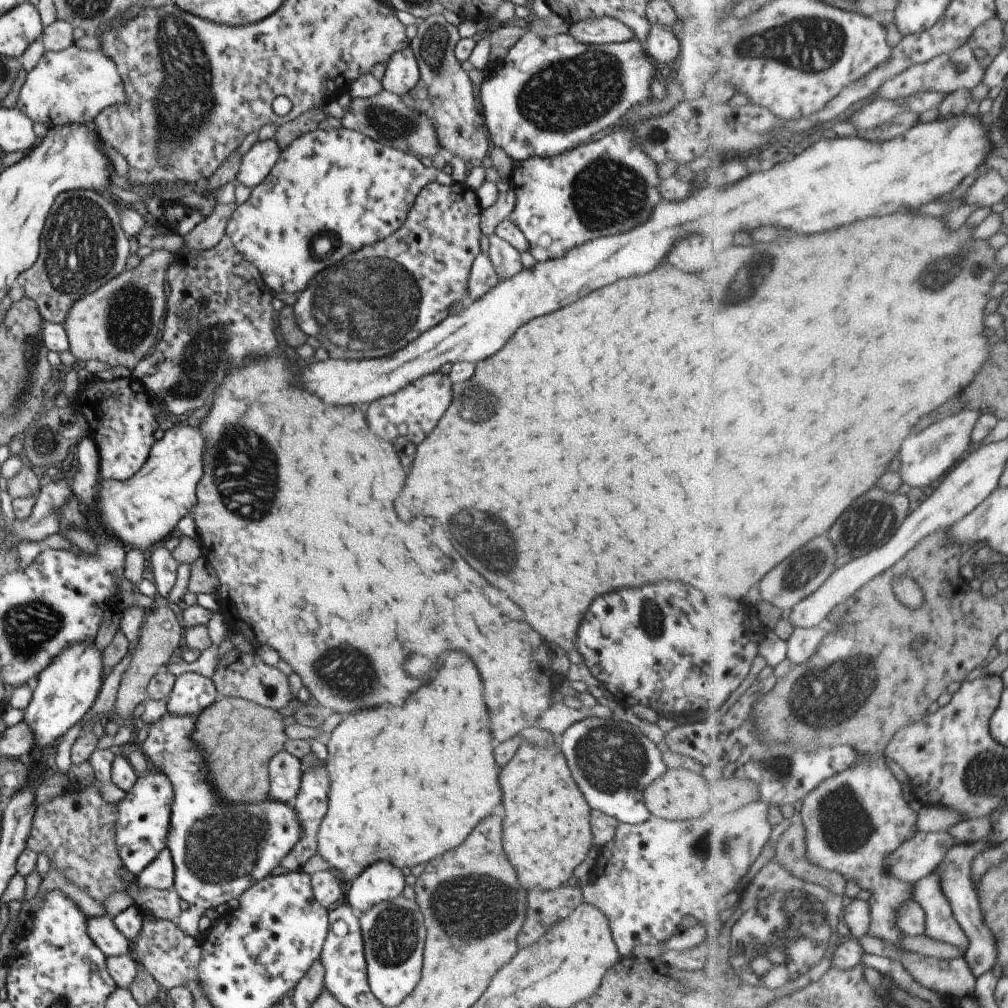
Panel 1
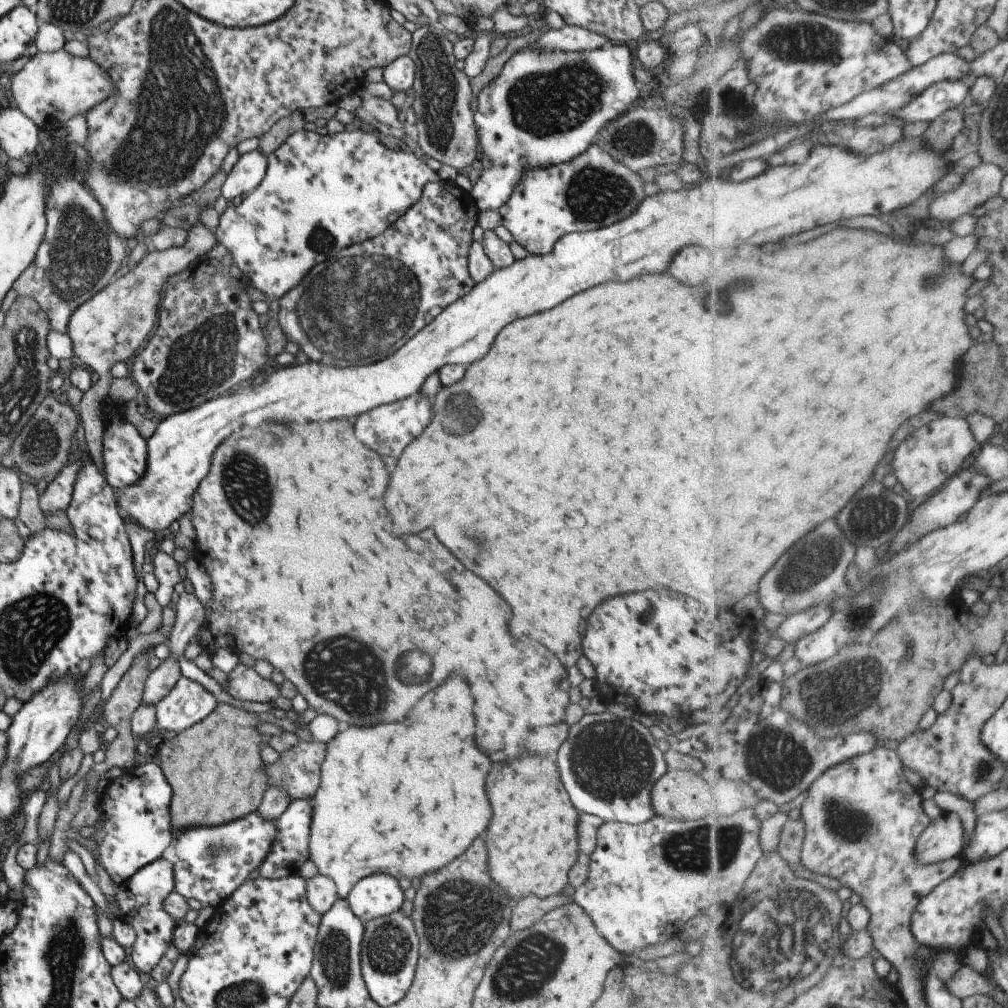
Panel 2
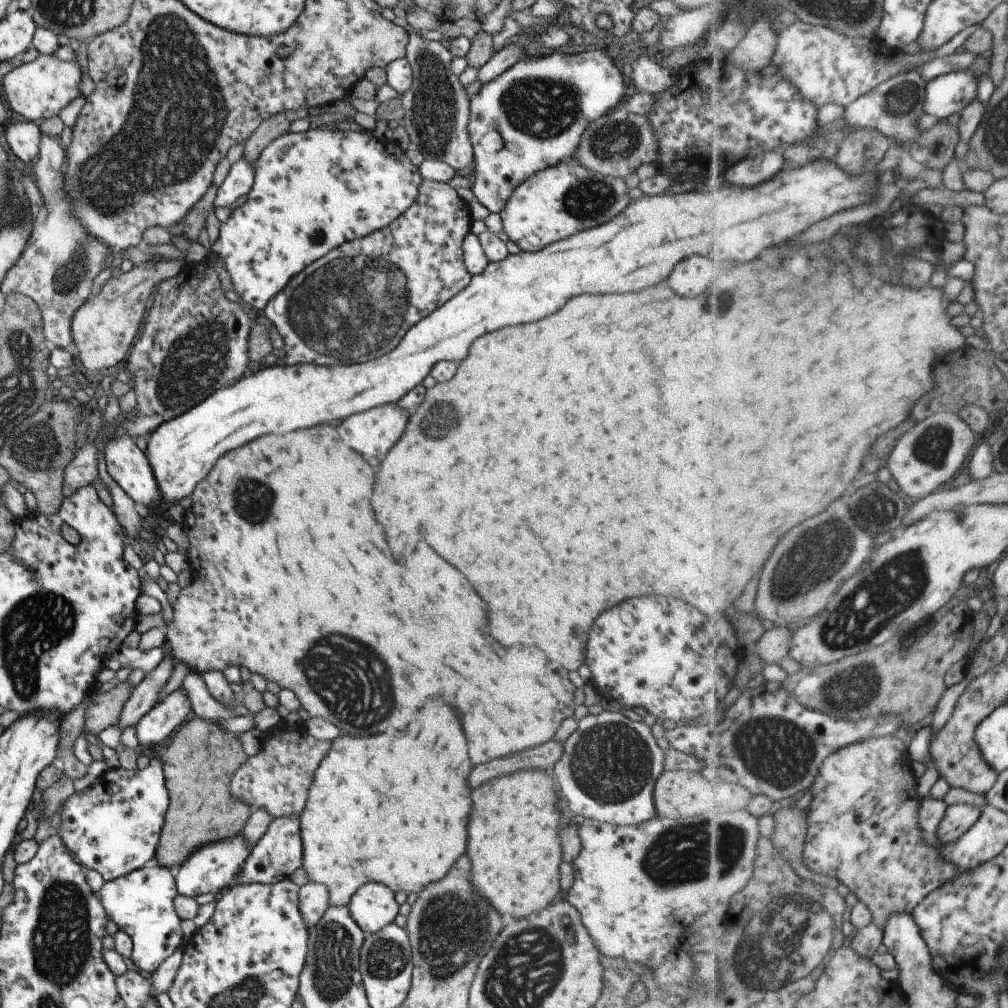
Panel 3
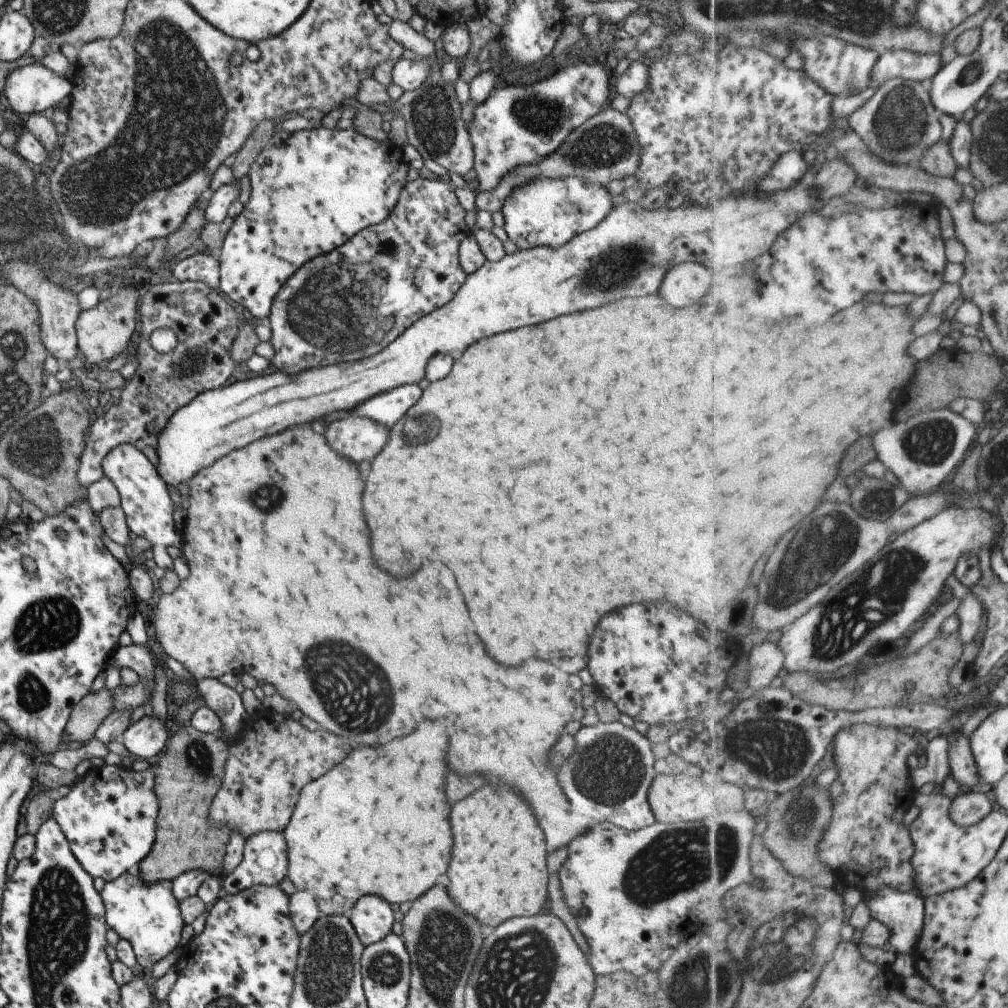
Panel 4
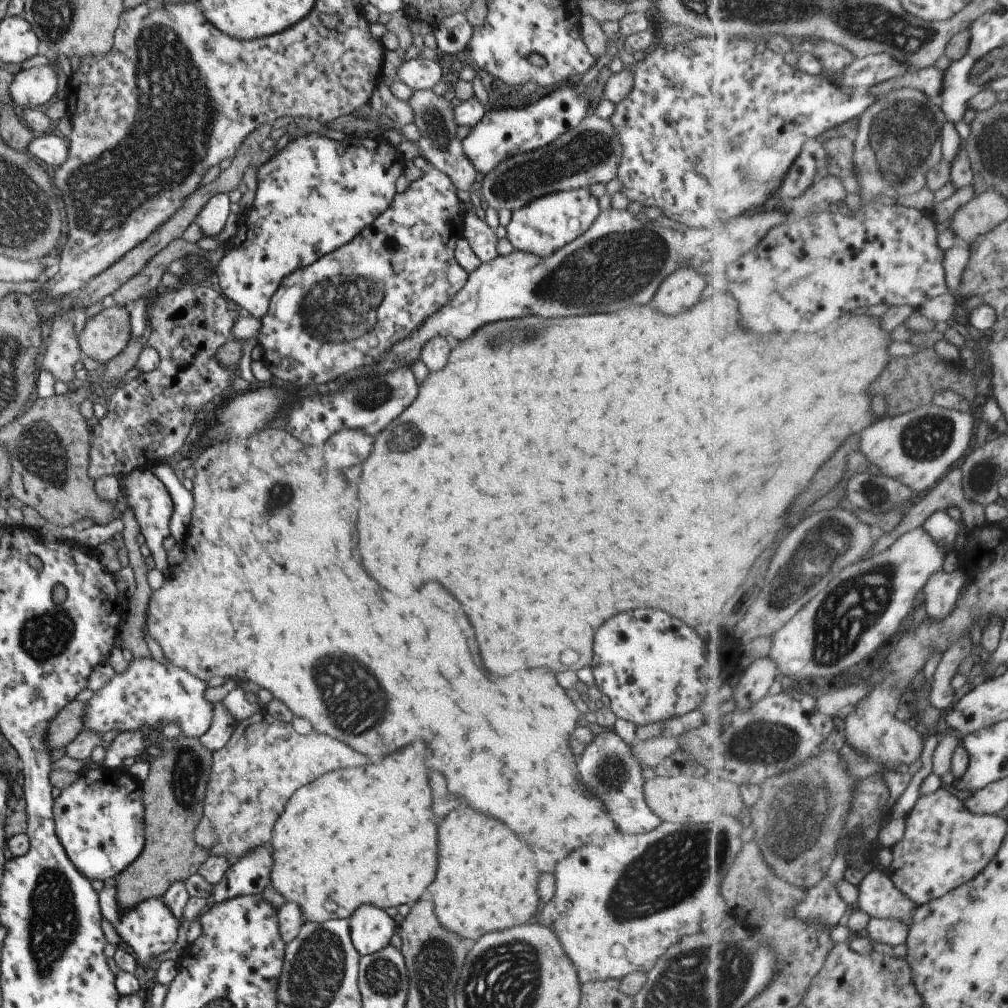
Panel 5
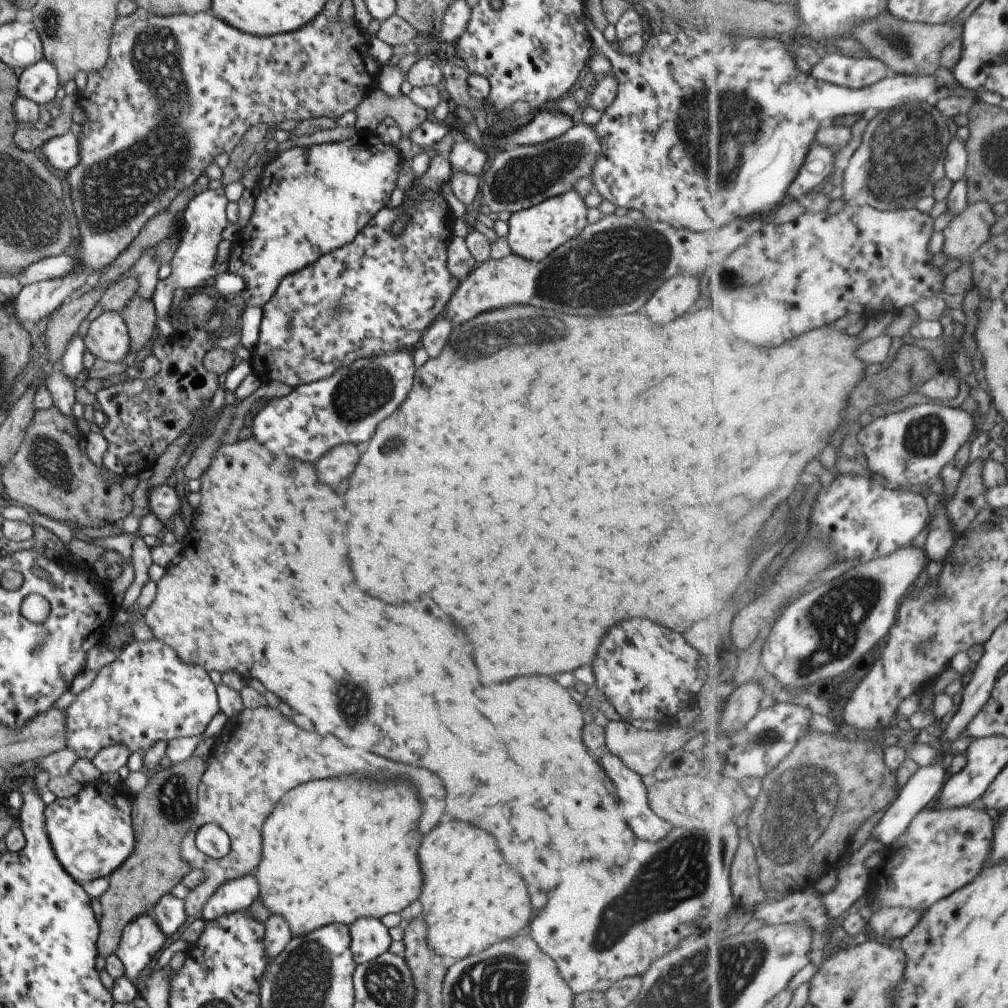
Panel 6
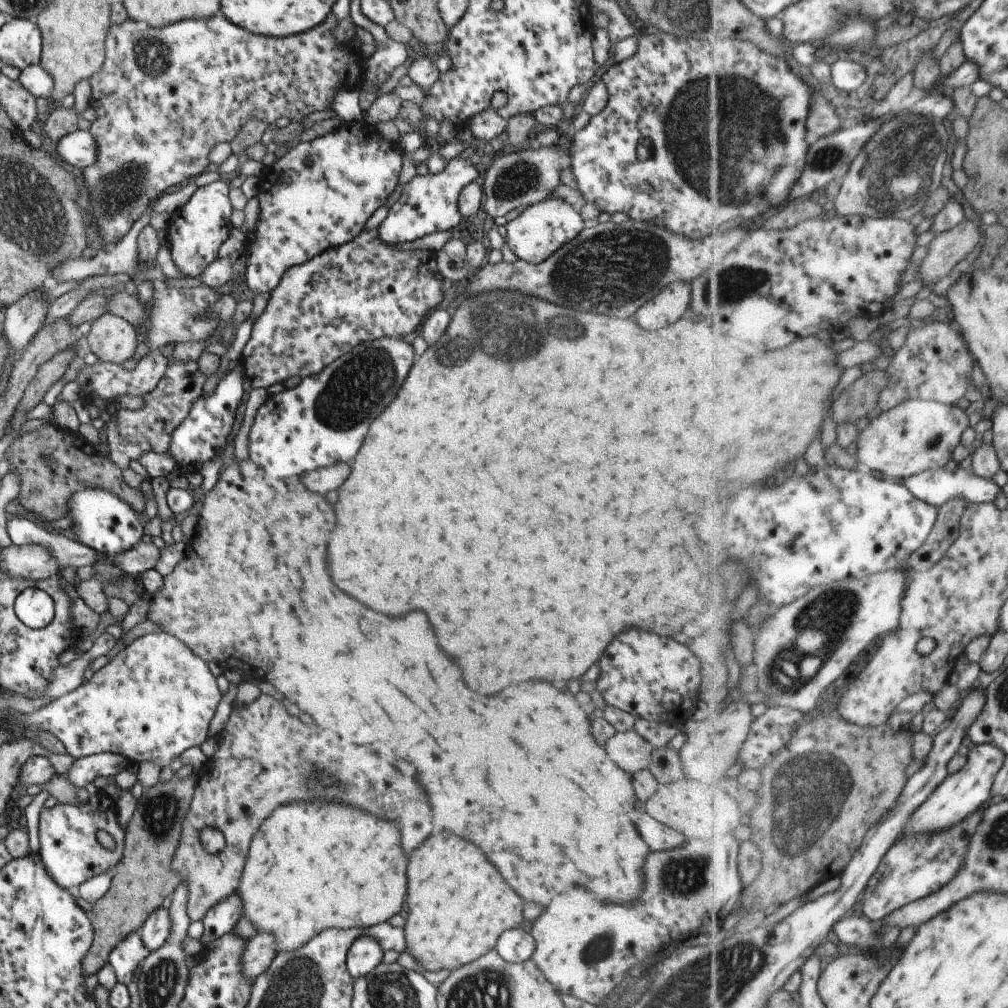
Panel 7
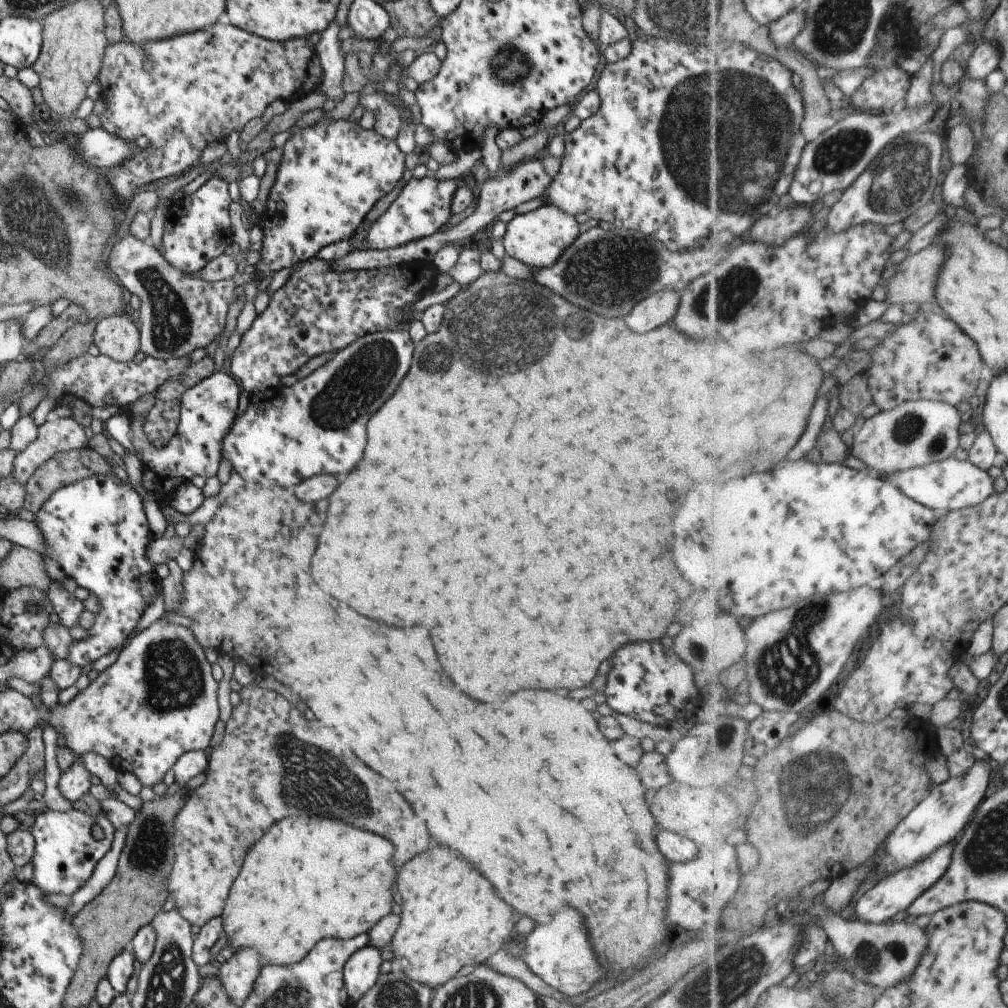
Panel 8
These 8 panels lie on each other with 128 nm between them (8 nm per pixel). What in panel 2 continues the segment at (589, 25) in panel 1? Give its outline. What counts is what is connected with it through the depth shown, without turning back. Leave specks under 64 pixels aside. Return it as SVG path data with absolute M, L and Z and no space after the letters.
M564 25L559 29L547 29L533 43L539 49L548 51L586 51L609 43L609 38L603 38L591 30L579 28L579 26Z

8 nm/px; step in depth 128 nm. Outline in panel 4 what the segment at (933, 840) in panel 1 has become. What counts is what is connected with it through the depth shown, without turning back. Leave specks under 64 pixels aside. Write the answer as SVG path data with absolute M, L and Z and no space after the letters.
M966 791L962 796L954 798L951 804L951 818L957 826L969 828L989 816L995 807L995 800L990 793Z

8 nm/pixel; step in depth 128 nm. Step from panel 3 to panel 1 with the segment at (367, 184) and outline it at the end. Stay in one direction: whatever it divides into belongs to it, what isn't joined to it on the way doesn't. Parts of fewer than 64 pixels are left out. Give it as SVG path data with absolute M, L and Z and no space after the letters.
M343 126L329 131L315 129L279 152L269 174L252 188L242 204L234 207L224 234L243 260L259 272L271 293L298 294L313 274L401 228L417 194L432 182L449 186L453 180L441 169L425 167L416 156L379 144L357 131Z

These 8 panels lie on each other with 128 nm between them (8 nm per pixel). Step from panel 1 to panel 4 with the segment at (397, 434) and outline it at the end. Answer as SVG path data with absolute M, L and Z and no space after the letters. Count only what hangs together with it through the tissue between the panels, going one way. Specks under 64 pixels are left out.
M347 414L347 418L333 420L325 430L325 440L329 450L349 462L371 460L387 440L387 428L377 422L369 422L365 416L353 418L357 414Z

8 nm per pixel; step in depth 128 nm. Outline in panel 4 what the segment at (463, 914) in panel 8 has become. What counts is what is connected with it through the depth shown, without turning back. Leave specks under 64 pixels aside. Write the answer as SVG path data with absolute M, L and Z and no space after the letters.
M483 786L469 798L455 802L449 810L449 826L453 834L451 858L447 864L445 892L465 914L473 916L486 932L513 917L533 916L541 910L547 896L547 862L541 830L525 804L509 790L493 790Z

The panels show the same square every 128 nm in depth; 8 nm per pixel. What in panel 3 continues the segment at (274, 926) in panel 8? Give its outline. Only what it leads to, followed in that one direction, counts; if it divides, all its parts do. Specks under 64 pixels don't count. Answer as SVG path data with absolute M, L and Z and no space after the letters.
M439 704L423 706L417 712L417 720L411 720L405 730L387 730L385 734L375 734L369 738L353 738L353 736L337 736L331 741L327 754L315 769L314 777L307 791L307 800L303 810L299 813L299 834L301 834L302 857L301 866L305 870L307 880L323 884L327 888L329 906L347 906L351 894L363 886L365 882L381 882L393 893L401 890L407 895L410 892L418 893L427 884L437 882L447 874L451 864L463 854L465 848L465 818L469 812L469 790L465 786L467 772L471 768L467 754L465 754L465 740L461 734L461 726L457 718Z

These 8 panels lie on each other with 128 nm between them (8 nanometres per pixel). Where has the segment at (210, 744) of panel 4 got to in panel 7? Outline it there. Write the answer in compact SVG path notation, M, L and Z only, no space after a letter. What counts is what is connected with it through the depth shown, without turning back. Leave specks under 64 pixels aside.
M197 774L183 779L172 777L144 788L137 799L135 810L127 820L123 856L113 868L111 884L107 892L92 903L90 914L93 938L87 954L81 960L83 974L89 976L108 962L111 950L127 934L138 930L145 919L161 905L165 896L171 895L181 882L181 876L171 870L171 861L178 845L181 823L192 799Z

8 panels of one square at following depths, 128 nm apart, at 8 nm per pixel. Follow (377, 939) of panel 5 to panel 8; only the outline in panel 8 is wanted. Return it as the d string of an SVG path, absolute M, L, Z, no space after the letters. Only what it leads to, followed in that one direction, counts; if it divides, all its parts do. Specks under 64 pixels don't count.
M368 944L345 960L343 986L351 1000L357 1001L375 984L381 961L380 951Z

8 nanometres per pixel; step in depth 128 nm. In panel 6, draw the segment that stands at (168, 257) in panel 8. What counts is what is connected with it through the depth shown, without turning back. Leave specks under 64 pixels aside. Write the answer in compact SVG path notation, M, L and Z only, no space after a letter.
M212 184L208 188L203 189L201 193L196 194L193 200L185 206L181 222L178 224L183 234L178 236L179 244L173 253L173 258L169 264L171 272L164 279L157 280L151 296L153 309L155 310L154 326L161 336L172 336L174 329L168 321L164 320L165 315L169 312L173 290L181 288L187 292L187 288L199 288L213 280L216 274L216 264L214 264L215 250L217 244L221 240L221 231L229 223L225 217L225 206L227 206L227 198L223 195L223 186Z

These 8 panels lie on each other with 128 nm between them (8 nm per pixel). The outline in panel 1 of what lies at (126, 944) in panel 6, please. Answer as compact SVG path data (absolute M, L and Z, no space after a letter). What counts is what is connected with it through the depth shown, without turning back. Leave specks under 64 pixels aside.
M163 848L137 876L137 890L141 888L171 889L173 886L173 862L170 852Z

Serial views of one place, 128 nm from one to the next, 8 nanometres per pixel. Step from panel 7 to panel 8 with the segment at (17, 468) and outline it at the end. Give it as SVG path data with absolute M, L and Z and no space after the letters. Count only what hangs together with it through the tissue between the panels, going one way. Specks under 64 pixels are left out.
M89 448L69 450L69 452L57 452L51 458L47 458L41 466L37 466L37 470L32 472L27 482L23 485L23 488L25 488L25 498L23 498L22 509L37 514L39 508L41 508L41 504L55 490L59 490L59 488L63 488L63 486L67 486L68 484L73 484L73 482L79 482L83 478L89 478L89 476L97 476L97 474L109 476L111 473L113 473L111 462L107 462L107 459L99 456Z

